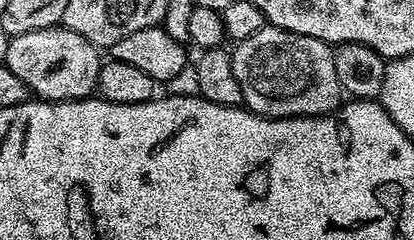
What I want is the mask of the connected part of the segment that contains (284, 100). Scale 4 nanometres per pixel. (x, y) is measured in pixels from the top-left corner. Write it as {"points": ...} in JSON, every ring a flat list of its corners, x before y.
{"points":[[269,24,262,26,256,36,237,43,233,47,230,59,232,72,240,83,240,92,245,109,265,118,305,118,311,114,332,114,338,109,344,98,340,80,336,80,336,64,331,43,316,40,296,32,281,30]]}

